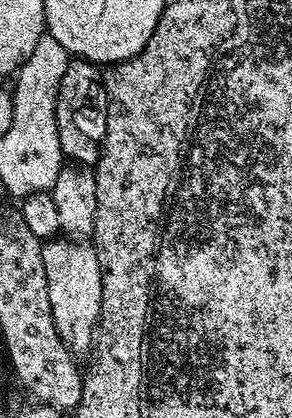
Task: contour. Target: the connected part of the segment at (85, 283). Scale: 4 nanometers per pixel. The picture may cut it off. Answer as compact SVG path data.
M55 237L43 242L42 260L44 261L44 277L48 281L48 301L52 305L52 317L56 321L56 329L67 347L75 356L82 355L94 343L94 330L97 332L102 318L102 270L98 254L93 246L74 237Z

